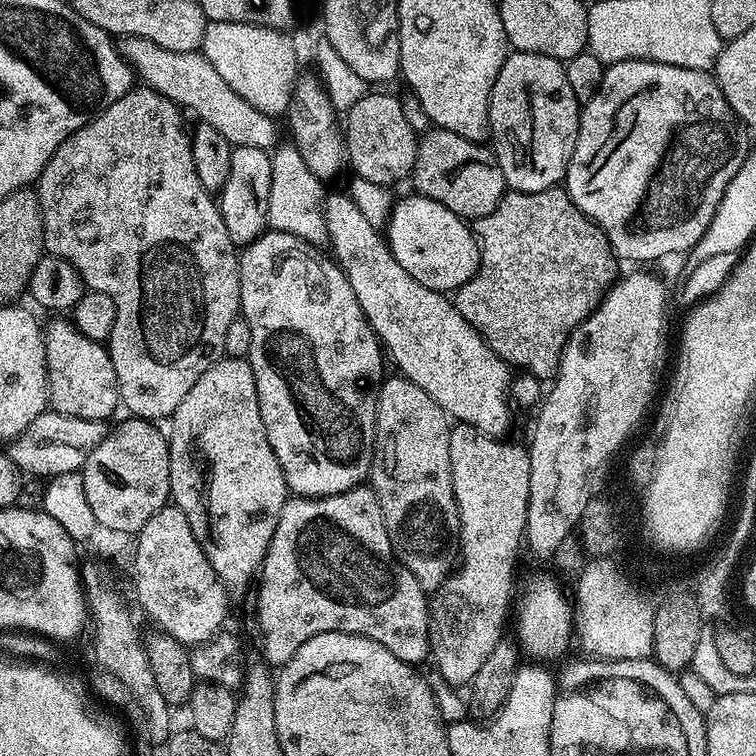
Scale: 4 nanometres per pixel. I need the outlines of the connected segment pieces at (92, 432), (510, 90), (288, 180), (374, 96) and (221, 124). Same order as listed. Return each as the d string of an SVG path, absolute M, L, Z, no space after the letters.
M46 410L22 435L16 437L7 453L21 473L28 475L29 472L32 478L51 478L67 472L80 472L87 456L111 435L112 428L109 426L105 420L73 418L60 412Z
M509 51L502 70L492 86L490 106L488 107L488 130L490 147L496 155L498 166L502 166L504 183L513 192L541 192L555 188L567 177L568 163L578 142L582 101L574 98L570 81L561 61L546 54Z
M288 142L271 153L270 198L268 199L268 228L278 232L289 232L308 244L317 246L325 243L328 231L324 221L325 185L306 166L296 145Z
M372 90L346 114L348 121L343 121L342 135L346 149L346 160L355 175L368 182L395 186L399 180L408 180L412 167L416 165L416 146L418 135L406 122L406 114L401 97L391 96L388 90Z
M126 36L122 40L122 51L125 60L131 64L133 71L142 79L147 87L154 89L159 96L172 100L181 109L193 112L201 124L214 126L237 148L254 146L272 150L277 147L280 132L276 129L277 121L271 116L262 114L262 110L254 110L246 98L234 94L230 86L218 75L218 70L210 66L203 51L175 52L166 50L154 42L141 36Z

